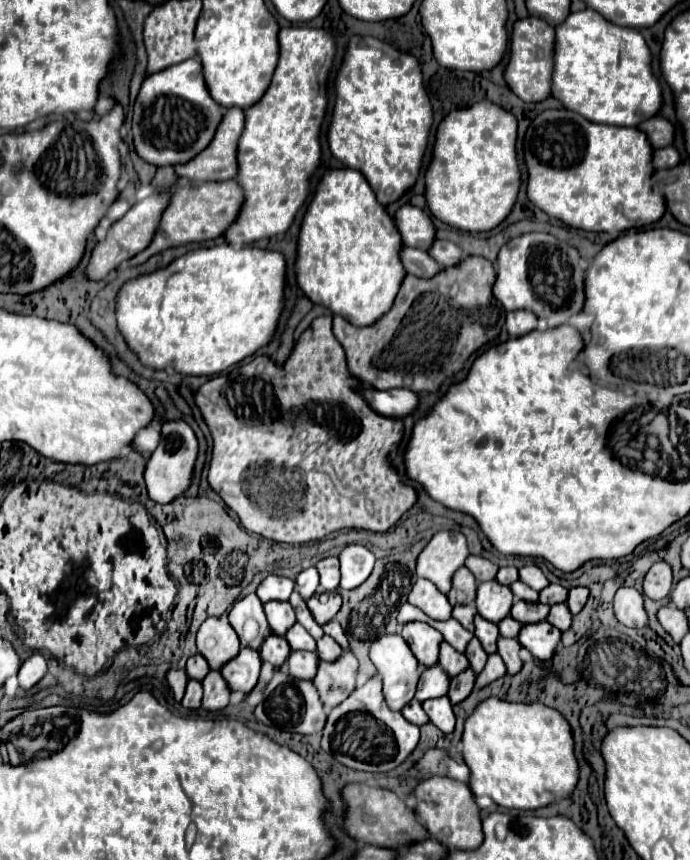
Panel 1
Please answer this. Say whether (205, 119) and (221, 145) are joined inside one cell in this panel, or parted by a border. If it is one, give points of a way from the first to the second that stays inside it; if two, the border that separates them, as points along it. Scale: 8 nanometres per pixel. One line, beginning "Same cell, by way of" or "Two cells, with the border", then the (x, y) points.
Two cells, with the border (186, 163), (195, 158), (195, 155), (203, 151), (207, 145), (211, 144), (215, 131), (218, 130), (220, 120), (222, 119), (223, 109)

